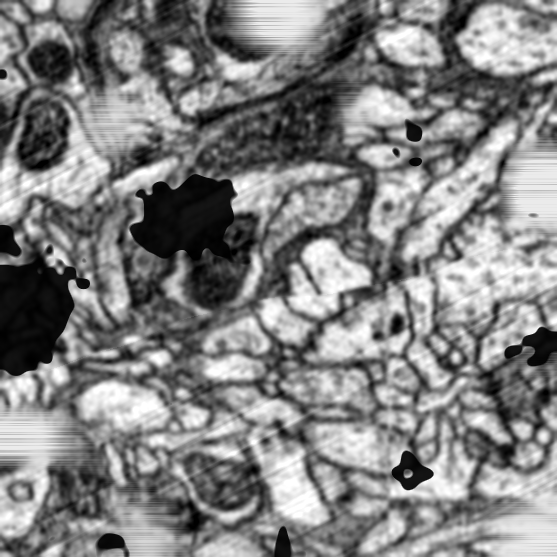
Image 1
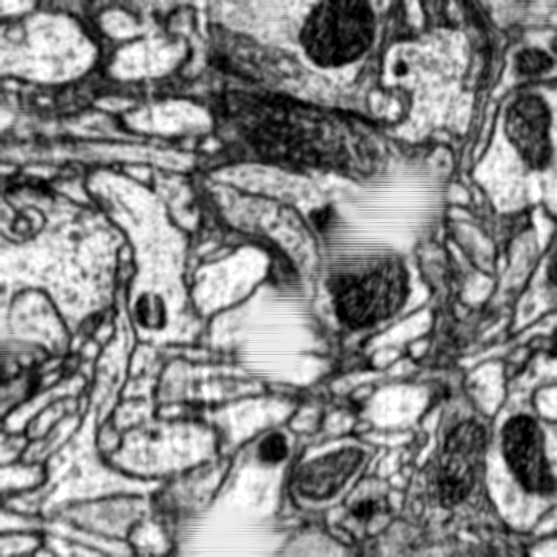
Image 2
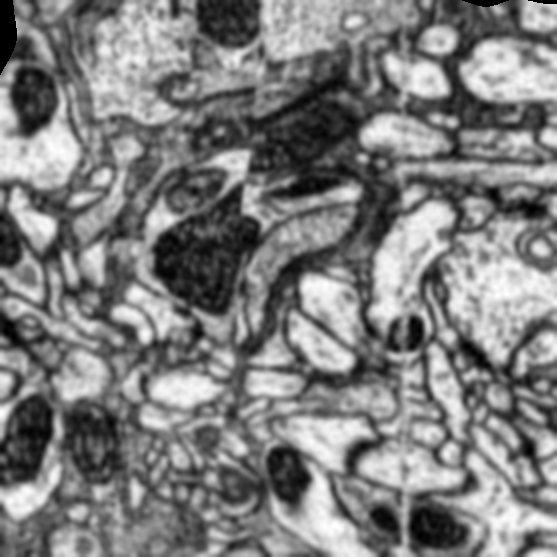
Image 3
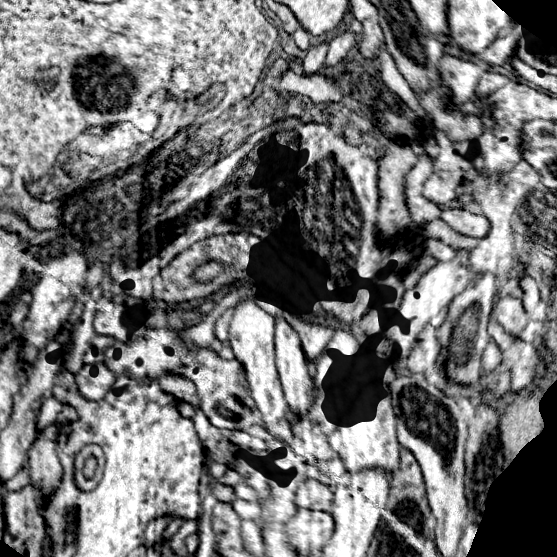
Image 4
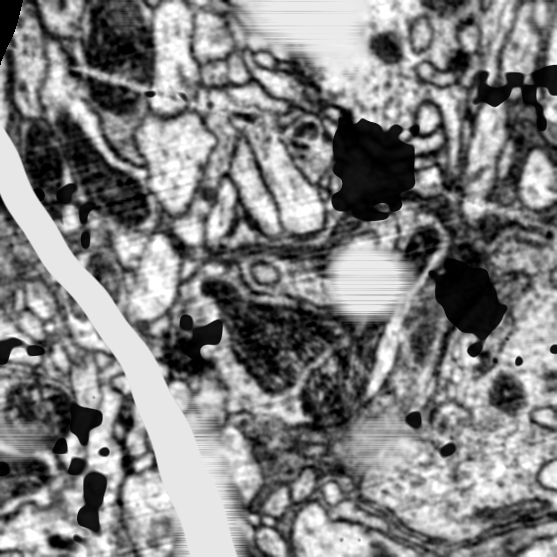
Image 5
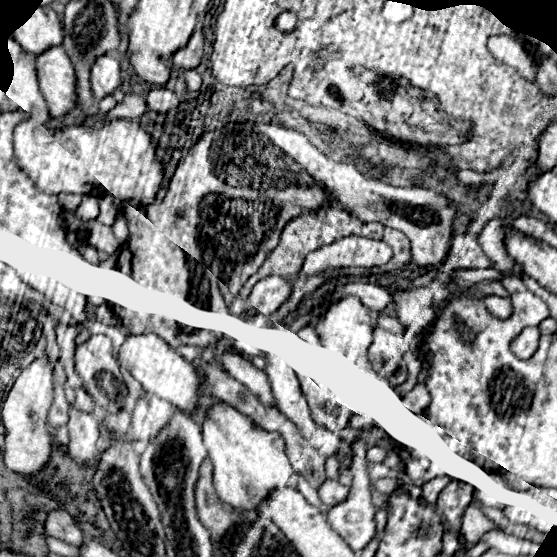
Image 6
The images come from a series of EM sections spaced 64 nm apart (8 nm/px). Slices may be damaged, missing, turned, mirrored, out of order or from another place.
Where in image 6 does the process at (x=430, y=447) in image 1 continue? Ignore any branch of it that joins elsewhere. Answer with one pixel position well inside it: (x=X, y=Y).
(x=352, y=519)

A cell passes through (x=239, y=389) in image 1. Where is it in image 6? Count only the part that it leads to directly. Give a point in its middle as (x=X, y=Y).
(x=247, y=463)

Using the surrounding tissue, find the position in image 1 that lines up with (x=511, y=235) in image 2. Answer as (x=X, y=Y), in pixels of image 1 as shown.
(x=64, y=228)

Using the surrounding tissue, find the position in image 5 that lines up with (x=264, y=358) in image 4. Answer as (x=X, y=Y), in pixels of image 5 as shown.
(x=285, y=200)

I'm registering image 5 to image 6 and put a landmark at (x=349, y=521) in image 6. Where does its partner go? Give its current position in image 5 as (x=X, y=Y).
(x=211, y=33)

